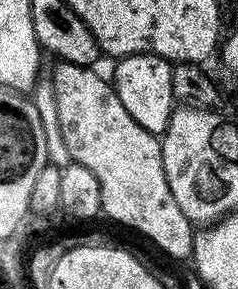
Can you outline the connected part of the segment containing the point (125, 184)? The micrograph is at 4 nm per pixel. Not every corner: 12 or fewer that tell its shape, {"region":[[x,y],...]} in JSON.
{"region":[[60,61],[63,144],[104,218],[188,260],[160,138],[97,69]]}

